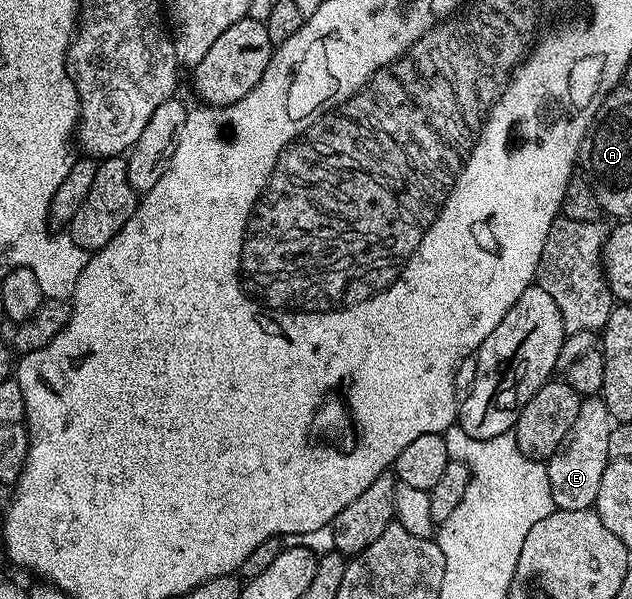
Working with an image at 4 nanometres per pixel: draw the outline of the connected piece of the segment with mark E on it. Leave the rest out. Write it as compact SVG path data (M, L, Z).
M601 397L583 398L580 413L576 413L576 421L572 424L572 429L568 429L568 437L560 441L556 453L546 463L548 485L557 510L593 508L596 493L600 493L600 477L604 477L604 469L611 461L608 433L612 433L614 425L615 422L608 413L608 405L604 405Z

